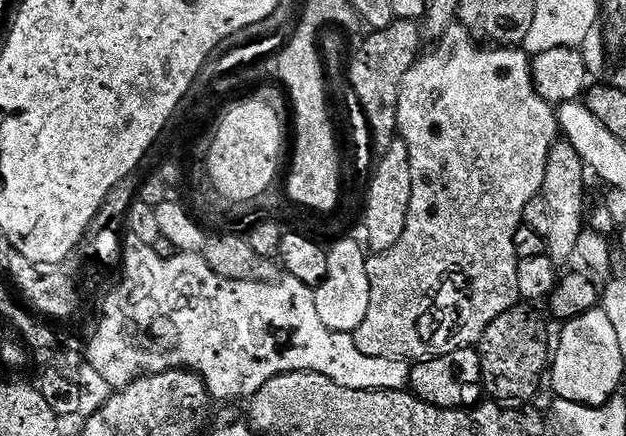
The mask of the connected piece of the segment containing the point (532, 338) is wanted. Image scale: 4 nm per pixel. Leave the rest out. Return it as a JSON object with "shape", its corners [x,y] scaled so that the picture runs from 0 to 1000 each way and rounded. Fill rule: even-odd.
{"shape":[[[842,695],[821,700],[807,713],[807,722],[794,722],[794,732],[775,750],[762,807],[772,853],[772,890],[786,922],[816,933],[856,917],[861,872],[866,865],[869,872],[877,846],[877,800],[874,810],[874,745],[855,709],[859,706]]]}

